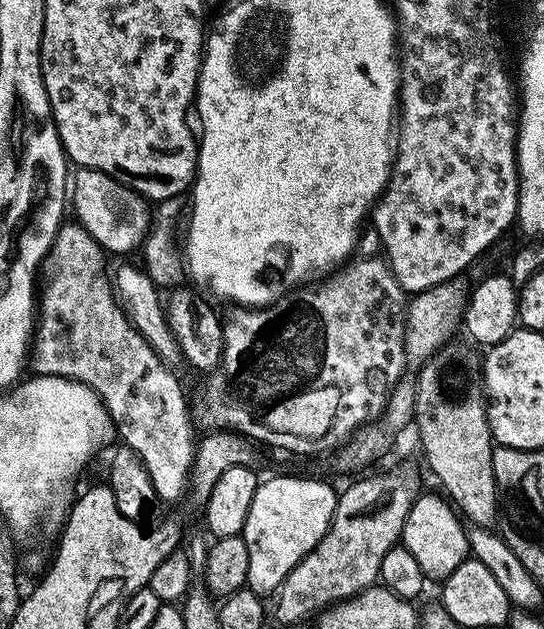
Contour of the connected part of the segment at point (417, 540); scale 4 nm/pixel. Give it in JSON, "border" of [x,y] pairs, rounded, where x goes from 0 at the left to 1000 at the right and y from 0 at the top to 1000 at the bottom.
{"border":[[[778,792],[772,798],[768,793],[757,803],[737,857],[739,868],[759,881],[767,897],[774,897],[774,909],[792,922],[820,922],[849,893],[860,892],[866,881],[866,859],[860,844],[851,844],[844,831],[846,819],[807,792]]]}

